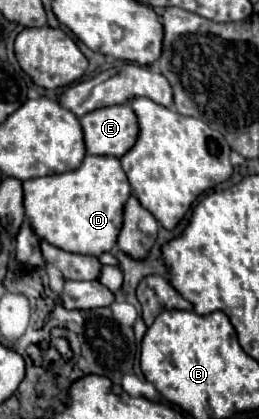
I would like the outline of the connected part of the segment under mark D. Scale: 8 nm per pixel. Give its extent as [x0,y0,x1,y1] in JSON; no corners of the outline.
[23,154,131,256]

